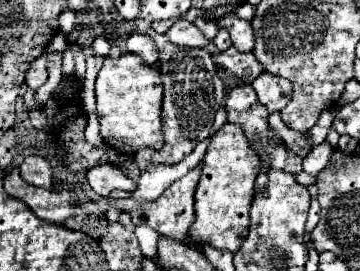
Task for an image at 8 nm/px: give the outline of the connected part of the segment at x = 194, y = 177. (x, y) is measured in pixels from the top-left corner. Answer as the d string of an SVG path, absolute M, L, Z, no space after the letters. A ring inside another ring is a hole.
M202 162L194 170L190 170L186 176L178 178L168 190L162 192L160 198L156 198L152 202L138 202L132 196L128 196L128 198L120 198L120 200L108 200L108 206L110 208L120 208L122 212L128 212L132 216L134 224L146 224L162 236L184 242L186 232L188 232L190 224L194 222L194 188L200 180L200 172L202 172Z

